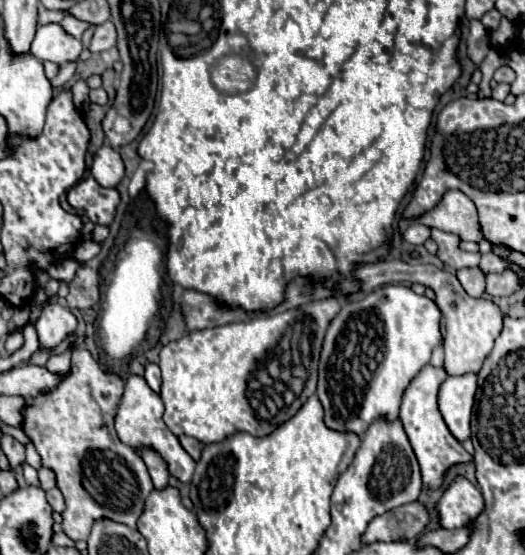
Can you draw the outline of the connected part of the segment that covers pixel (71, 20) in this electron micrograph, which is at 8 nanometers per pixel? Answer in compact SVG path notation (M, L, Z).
M65 17L59 25L63 25L63 31L69 33L69 35L73 35L75 39L81 39L83 31L89 27L89 23L79 21L79 19L75 19L75 17Z

